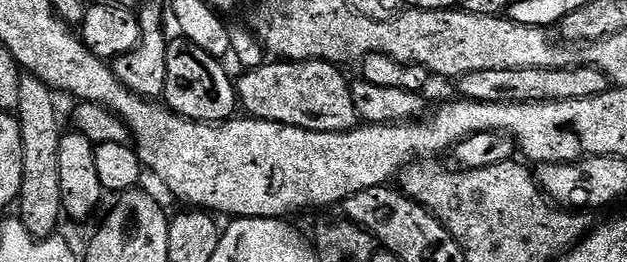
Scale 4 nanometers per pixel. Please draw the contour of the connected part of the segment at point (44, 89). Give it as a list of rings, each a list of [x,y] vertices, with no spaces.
[[[24,75],[20,79],[20,103],[16,116],[20,135],[24,138],[24,183],[20,206],[20,220],[36,238],[52,237],[59,232],[58,220],[63,220],[60,195],[60,139],[64,126],[58,122],[58,109],[54,106],[55,90],[40,79]]]

